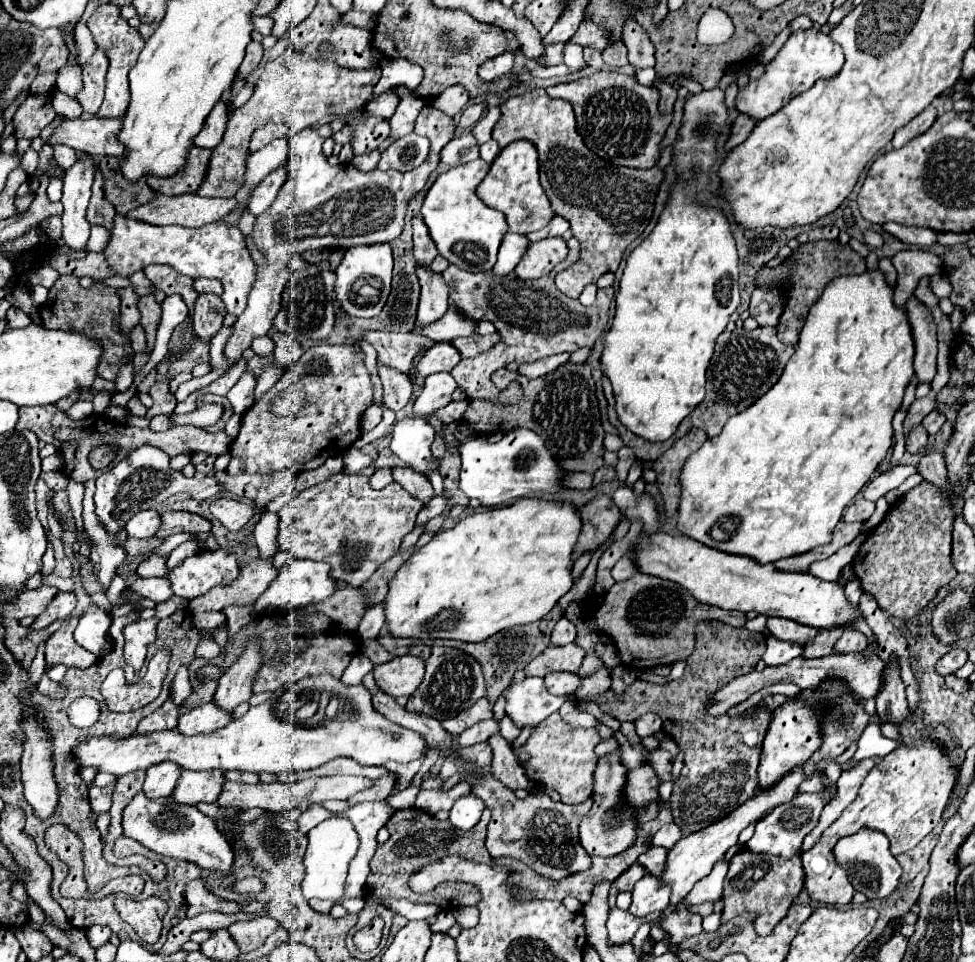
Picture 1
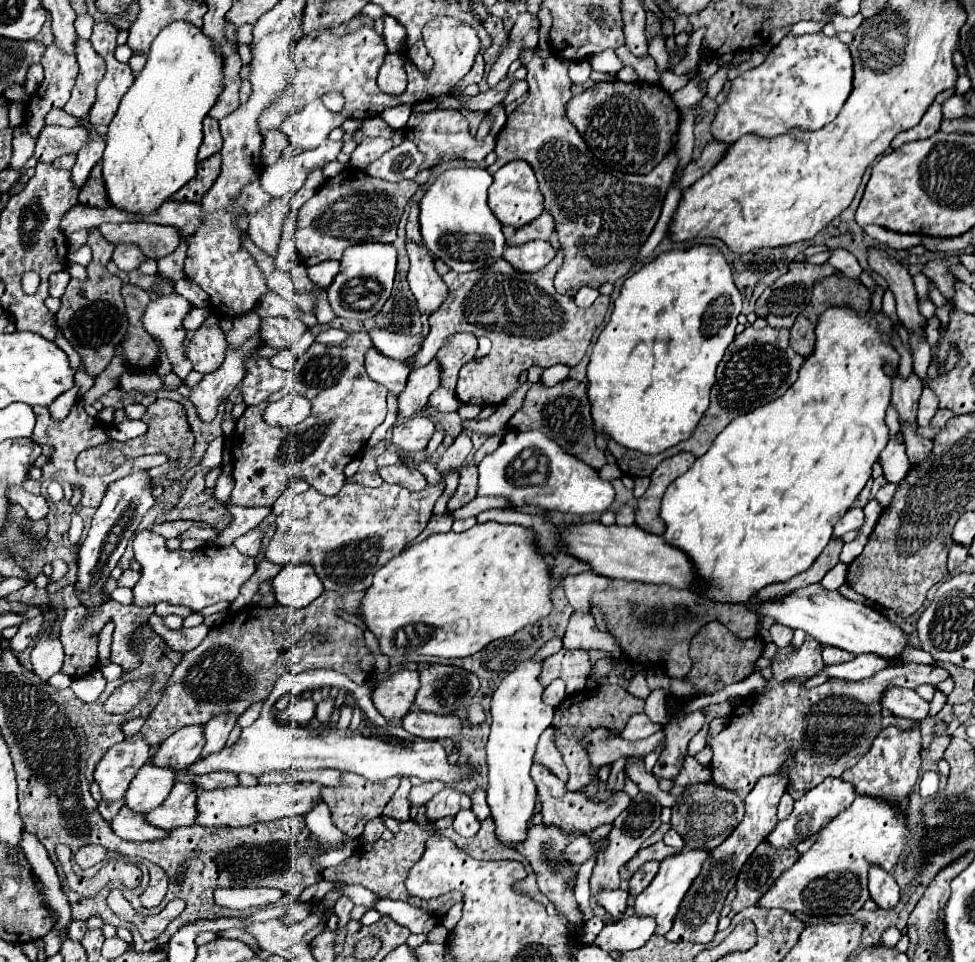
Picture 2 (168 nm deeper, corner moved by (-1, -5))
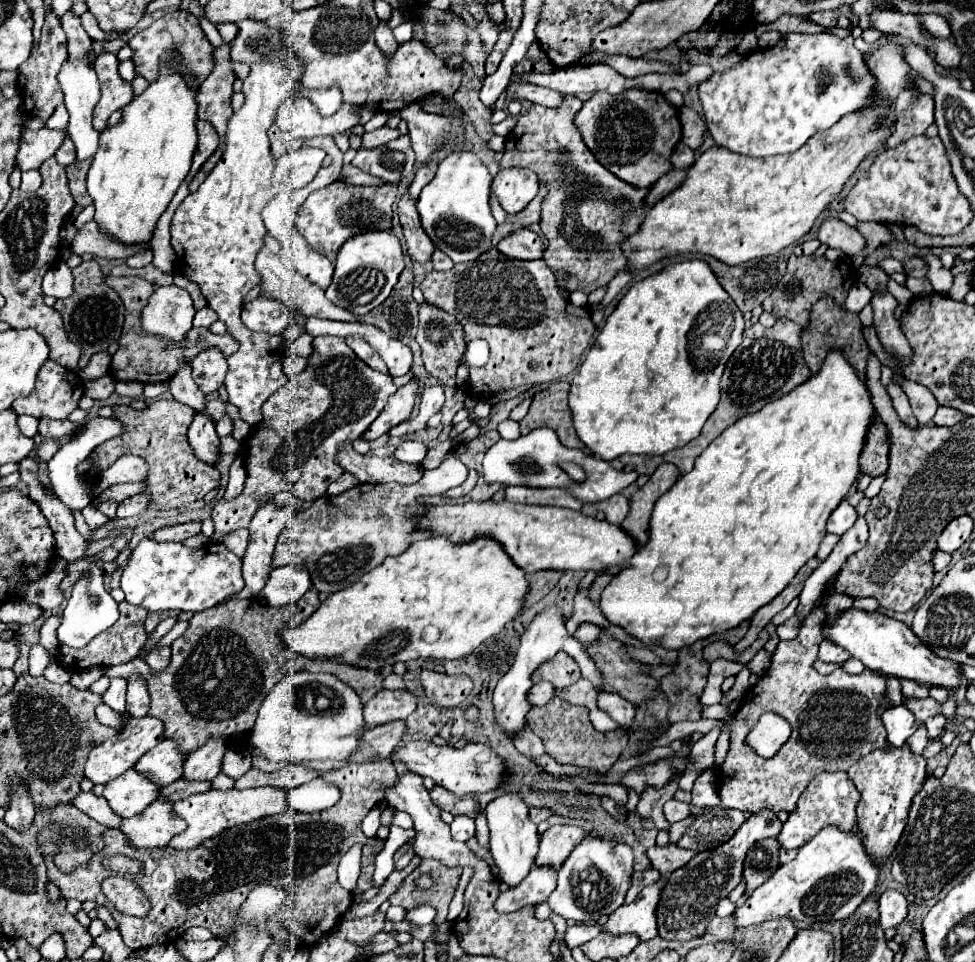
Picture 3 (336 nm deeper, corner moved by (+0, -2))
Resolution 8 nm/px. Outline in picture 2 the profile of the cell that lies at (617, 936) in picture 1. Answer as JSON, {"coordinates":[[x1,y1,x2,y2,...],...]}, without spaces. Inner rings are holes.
{"coordinates":[[622,889,598,893,598,905,602,905,612,917,620,917,624,913,626,899,628,899,628,891,622,891]]}

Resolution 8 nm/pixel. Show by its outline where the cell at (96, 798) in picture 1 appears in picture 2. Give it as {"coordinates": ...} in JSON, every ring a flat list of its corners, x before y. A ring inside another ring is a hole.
{"coordinates":[[142,733,126,737,122,743,110,747,94,769,94,781,100,785,102,797,108,801,122,799,132,777,150,757,150,745,142,739]]}

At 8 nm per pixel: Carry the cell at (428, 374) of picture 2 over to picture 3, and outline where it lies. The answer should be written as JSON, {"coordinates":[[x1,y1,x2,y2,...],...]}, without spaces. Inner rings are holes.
{"coordinates":[[411,378,403,388,399,388,395,394,391,394,387,406,377,416,377,420,367,428,363,438,375,440,381,434,389,432,393,426,397,426,399,422,405,422,411,416,411,412,413,412,417,394,419,394,419,384,417,384,415,378]]}

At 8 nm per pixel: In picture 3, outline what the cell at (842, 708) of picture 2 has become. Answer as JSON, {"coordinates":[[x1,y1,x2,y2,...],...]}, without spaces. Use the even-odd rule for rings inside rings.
{"coordinates":[[823,606,815,608,801,624,797,638,779,642,769,670,761,676,761,682,747,690,737,712,733,714,731,724,725,720,707,718,701,718,699,722,671,724,663,736,650,743,649,750,669,746,671,742,687,738,693,732,709,734,719,726,721,732,727,730,731,736,731,750,717,772,717,794,721,798,721,806,743,812,759,812,761,808,771,808,773,812,791,812,801,792,817,774,823,770,847,770,873,748,887,748,889,742,885,726,879,718,879,704,885,698,889,676,873,670,863,670,861,674,853,676,841,668,827,676,817,674,813,662,817,660,817,648,821,644,823,616],[765,712,775,712,791,724,789,740,773,758,759,756,745,742,753,724,757,724,759,716]]}

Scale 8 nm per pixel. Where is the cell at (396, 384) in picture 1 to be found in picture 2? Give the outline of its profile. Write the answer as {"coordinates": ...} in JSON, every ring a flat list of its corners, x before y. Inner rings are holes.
{"coordinates":[[376,349,366,351,366,371,368,377,380,385,388,385,388,389,392,389,394,393,400,393,406,385,410,367,404,361,394,361,394,359,386,359,382,357]]}

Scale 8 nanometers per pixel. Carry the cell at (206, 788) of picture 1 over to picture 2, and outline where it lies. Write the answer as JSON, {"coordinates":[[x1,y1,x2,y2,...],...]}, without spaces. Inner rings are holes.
{"coordinates":[[176,781,168,799,154,811,146,813,144,819,164,831,192,825,196,819,196,787,192,783]]}

